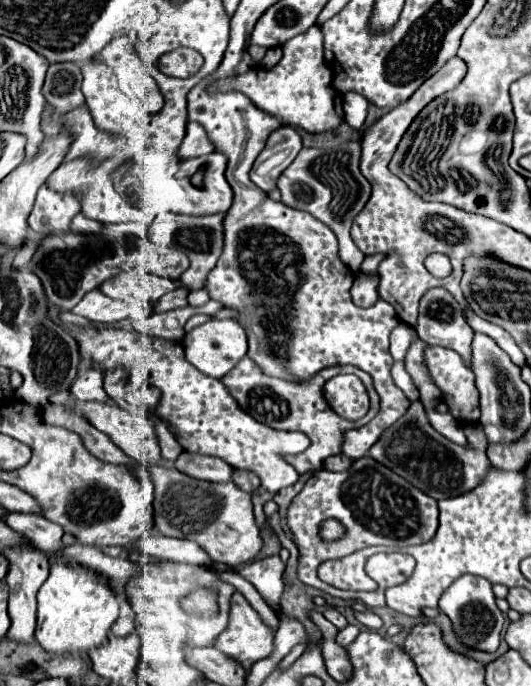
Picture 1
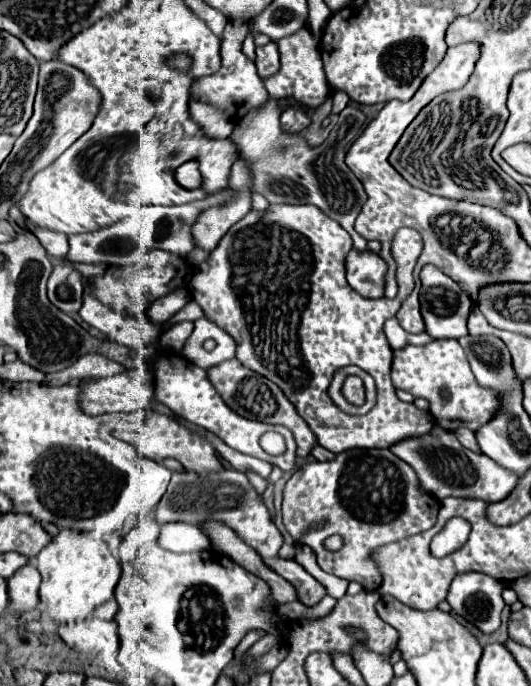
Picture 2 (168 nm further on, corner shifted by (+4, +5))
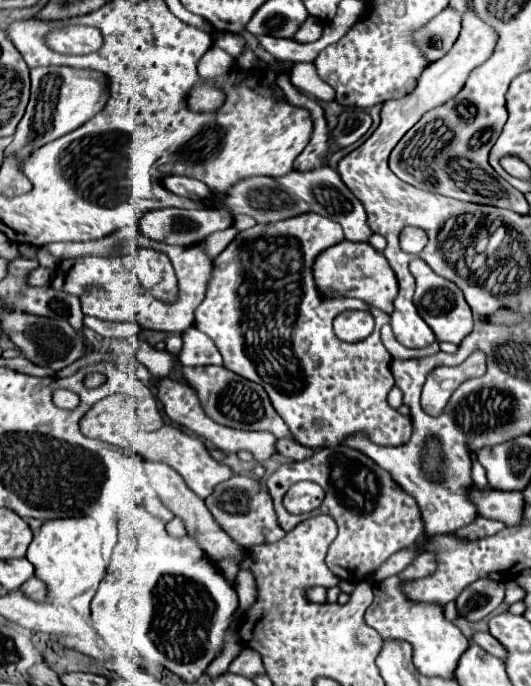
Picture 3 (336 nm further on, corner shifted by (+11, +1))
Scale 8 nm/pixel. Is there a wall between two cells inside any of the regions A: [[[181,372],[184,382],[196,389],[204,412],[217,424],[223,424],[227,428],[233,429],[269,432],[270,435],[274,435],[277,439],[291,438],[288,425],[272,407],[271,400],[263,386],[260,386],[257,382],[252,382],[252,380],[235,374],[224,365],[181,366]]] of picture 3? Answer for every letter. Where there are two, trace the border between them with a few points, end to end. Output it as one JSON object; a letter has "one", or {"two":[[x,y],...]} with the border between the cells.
{"A":"one"}

